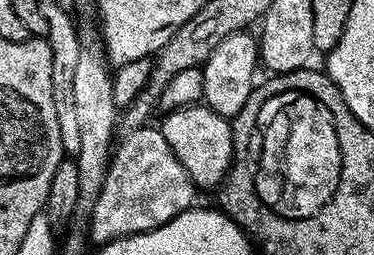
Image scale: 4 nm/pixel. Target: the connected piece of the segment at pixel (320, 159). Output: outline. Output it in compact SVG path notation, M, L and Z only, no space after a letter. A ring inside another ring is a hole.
M299 96L284 103L282 108L282 112L275 113L260 129L255 185L258 197L275 213L291 220L300 220L319 212L336 192L340 180L340 146L337 145L337 134L331 117L311 96Z

